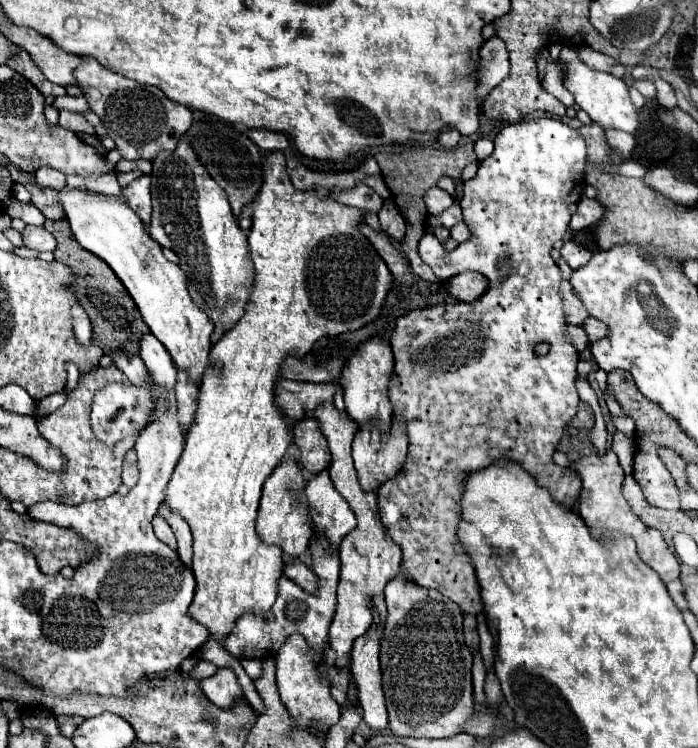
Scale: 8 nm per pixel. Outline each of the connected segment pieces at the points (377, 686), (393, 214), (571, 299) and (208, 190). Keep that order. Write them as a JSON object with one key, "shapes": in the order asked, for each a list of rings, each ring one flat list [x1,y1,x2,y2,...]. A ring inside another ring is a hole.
{"shapes":[[[372,628,366,636,356,638,352,648,350,672,356,686,358,704,362,708,362,718,368,728,384,732,388,728,388,712,384,704,384,690,380,680,380,664,378,664,378,650,380,650,382,634]],[[386,200,386,202,384,202,382,210,378,212,378,218,380,218,382,230,384,230,388,236,392,236,392,238,396,238,396,240,402,240,402,234,404,234,406,226,404,226,402,212,400,212,400,208,394,204,394,200]],[[568,280,562,282,562,296,564,296,564,304,566,304,566,314,568,314,568,324,574,326,582,326,584,320,590,316,582,304,582,300,578,298,578,294,574,292,574,288,570,286]],[[182,136,174,152,160,152,154,160,154,170,150,174,152,178,152,222,150,222,150,236,170,250,174,250,180,258,180,268,184,270,188,278,188,290,192,300,204,308,204,312,214,322,214,334,212,344,216,344,226,330,234,326,234,322,244,314,244,306,250,298,252,286,254,286,254,266,250,262,250,250,244,232,238,226,238,220,228,204,226,192,210,178,202,162,198,160,190,138]]]}

